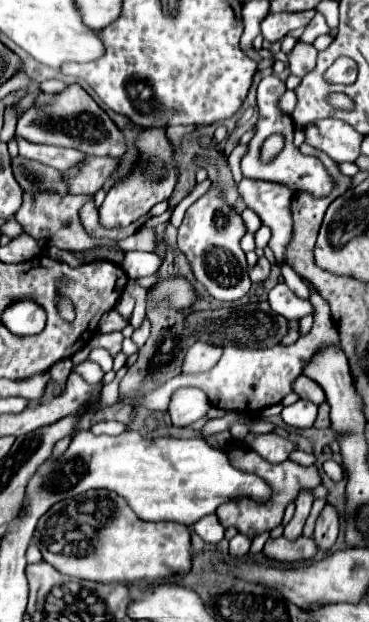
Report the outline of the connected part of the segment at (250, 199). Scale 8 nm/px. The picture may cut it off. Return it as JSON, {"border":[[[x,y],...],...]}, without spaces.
{"border":[[[243,179],[239,183],[239,195],[249,209],[253,209],[263,225],[273,231],[273,239],[269,241],[279,263],[285,261],[285,245],[291,237],[291,197],[289,189],[283,185],[269,185],[267,181]]]}

